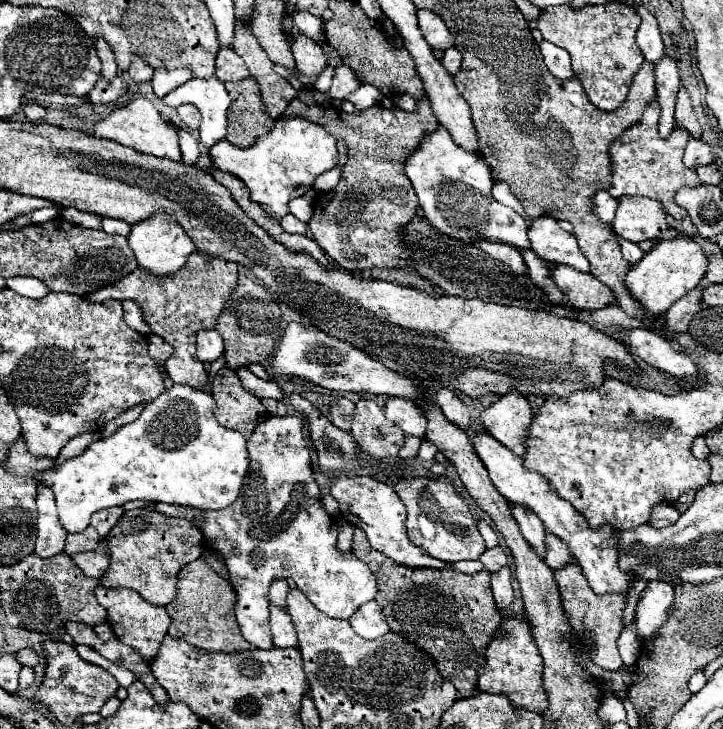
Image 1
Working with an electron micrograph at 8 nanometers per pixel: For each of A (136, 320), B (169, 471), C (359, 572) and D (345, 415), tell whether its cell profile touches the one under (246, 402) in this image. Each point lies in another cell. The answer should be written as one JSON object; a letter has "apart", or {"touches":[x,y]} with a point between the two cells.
{"A":"apart","B":{"touches":[218,422]},"C":{"touches":[255,426]},"D":"apart"}

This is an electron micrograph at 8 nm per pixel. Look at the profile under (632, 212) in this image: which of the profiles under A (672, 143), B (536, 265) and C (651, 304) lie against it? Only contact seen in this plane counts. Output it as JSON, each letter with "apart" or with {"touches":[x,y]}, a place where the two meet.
{"A":{"touches":[647,197]},"B":"apart","C":{"touches":[662,238]}}

